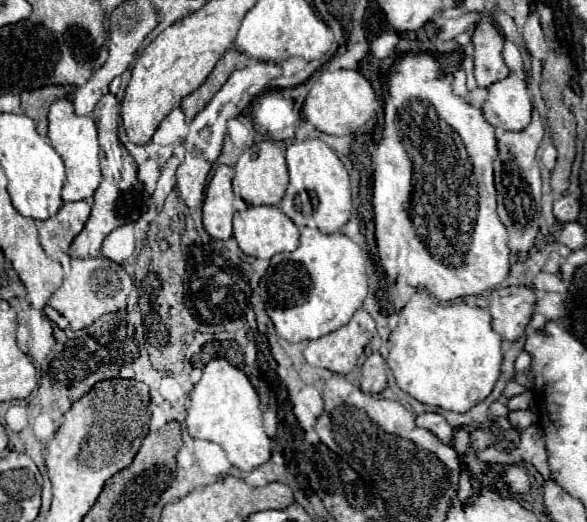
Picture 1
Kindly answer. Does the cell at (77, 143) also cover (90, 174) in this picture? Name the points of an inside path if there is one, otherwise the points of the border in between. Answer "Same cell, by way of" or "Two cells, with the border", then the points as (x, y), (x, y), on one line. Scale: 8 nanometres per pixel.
Same cell, by way of (88, 176)

